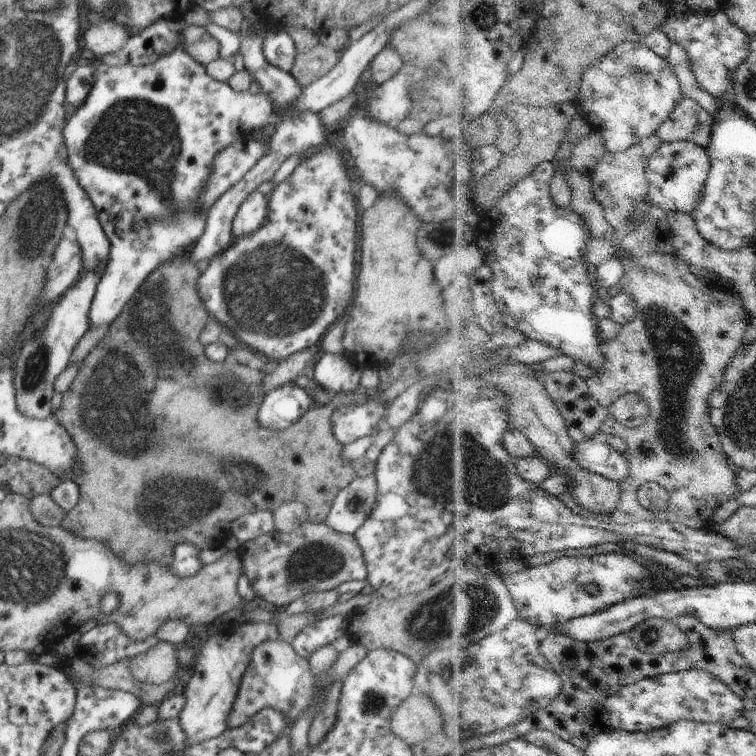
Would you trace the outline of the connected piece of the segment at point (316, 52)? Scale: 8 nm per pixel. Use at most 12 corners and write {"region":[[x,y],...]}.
{"region":[[323,45],[298,52],[291,68],[304,88],[326,76],[342,53]]}

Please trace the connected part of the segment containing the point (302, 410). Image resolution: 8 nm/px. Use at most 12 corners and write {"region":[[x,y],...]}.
{"region":[[286,382],[266,393],[261,426],[283,431],[314,405],[309,388]]}

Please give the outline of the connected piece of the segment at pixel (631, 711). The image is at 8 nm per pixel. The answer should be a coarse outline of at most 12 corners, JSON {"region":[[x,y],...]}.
{"region":[[704,669],[628,685],[611,726],[650,732],[681,720],[730,724],[745,700]]}

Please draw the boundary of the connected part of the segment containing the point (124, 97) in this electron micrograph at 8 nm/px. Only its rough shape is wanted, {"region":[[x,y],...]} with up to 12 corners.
{"region":[[183,51],[98,61],[63,129],[111,242],[89,328],[204,234],[273,122]]}

